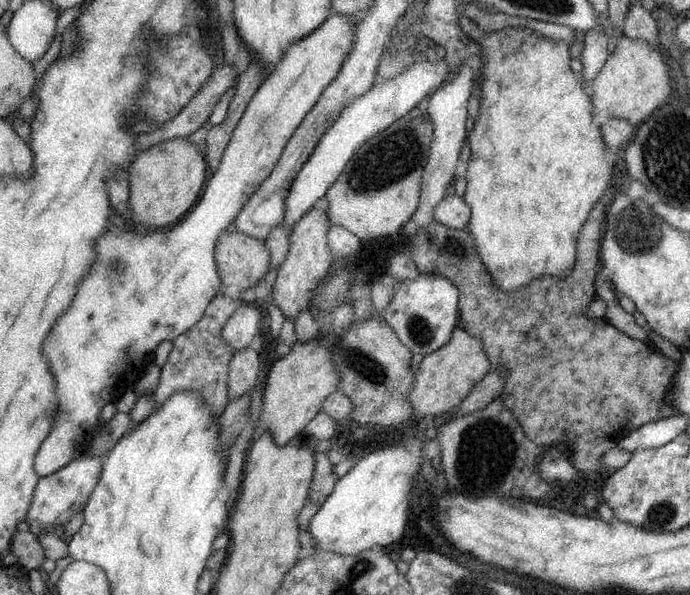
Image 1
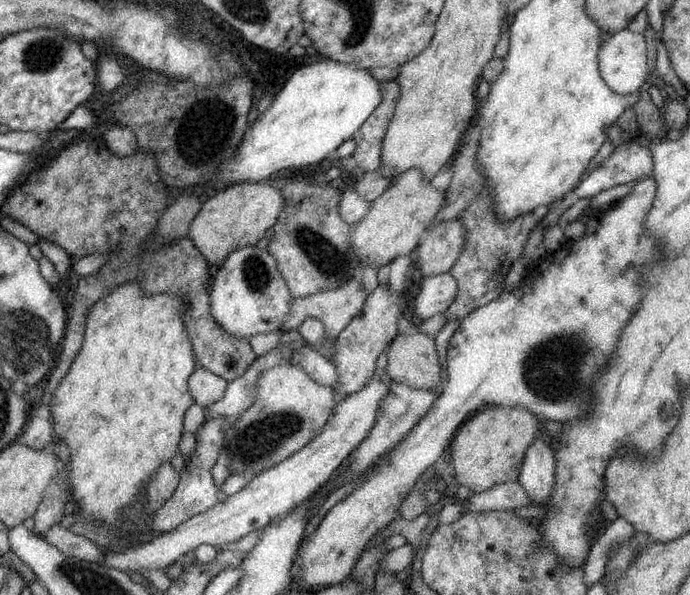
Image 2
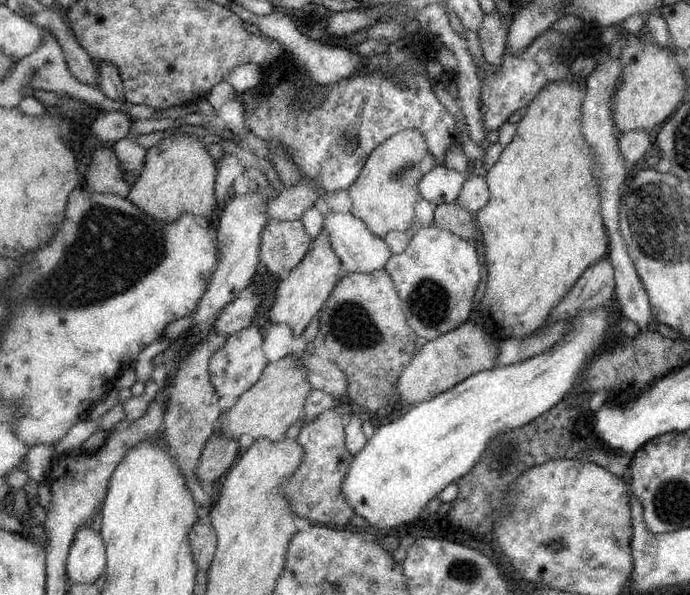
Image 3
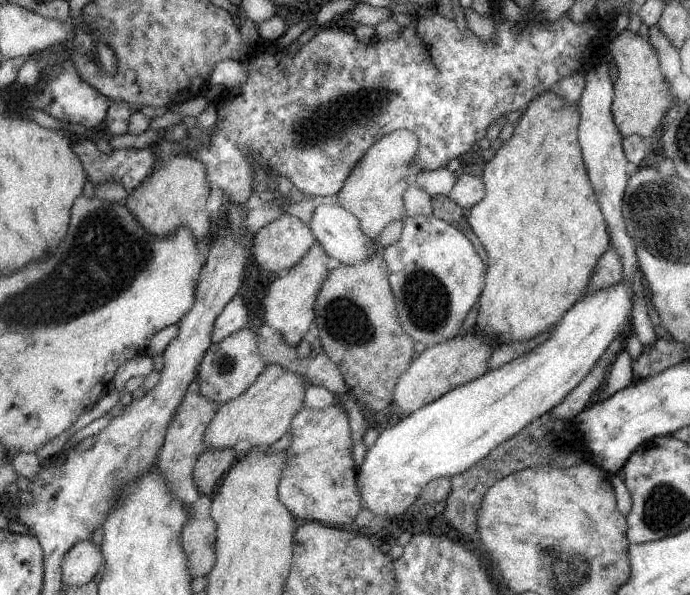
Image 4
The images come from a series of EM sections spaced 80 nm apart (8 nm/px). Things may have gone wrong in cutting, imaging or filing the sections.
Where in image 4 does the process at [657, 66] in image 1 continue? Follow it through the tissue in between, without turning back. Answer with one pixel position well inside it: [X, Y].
[641, 95]

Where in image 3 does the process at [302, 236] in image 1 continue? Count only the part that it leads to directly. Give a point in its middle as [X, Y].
[298, 299]

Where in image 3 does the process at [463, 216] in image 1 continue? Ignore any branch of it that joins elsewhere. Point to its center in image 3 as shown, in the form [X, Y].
[473, 195]

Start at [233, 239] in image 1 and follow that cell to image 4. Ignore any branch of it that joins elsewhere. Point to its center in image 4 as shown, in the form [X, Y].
[280, 246]

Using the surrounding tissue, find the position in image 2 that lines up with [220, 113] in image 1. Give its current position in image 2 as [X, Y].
[421, 513]

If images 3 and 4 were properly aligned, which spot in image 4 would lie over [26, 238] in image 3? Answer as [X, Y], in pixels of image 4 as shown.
[29, 240]

